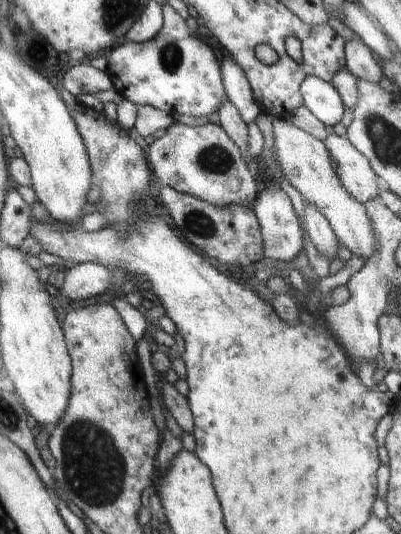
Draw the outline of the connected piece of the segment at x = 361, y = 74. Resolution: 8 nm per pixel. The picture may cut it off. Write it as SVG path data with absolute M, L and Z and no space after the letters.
M360 39L346 41L345 43L347 71L355 76L355 79L372 84L381 84L383 68L372 57L371 49Z

